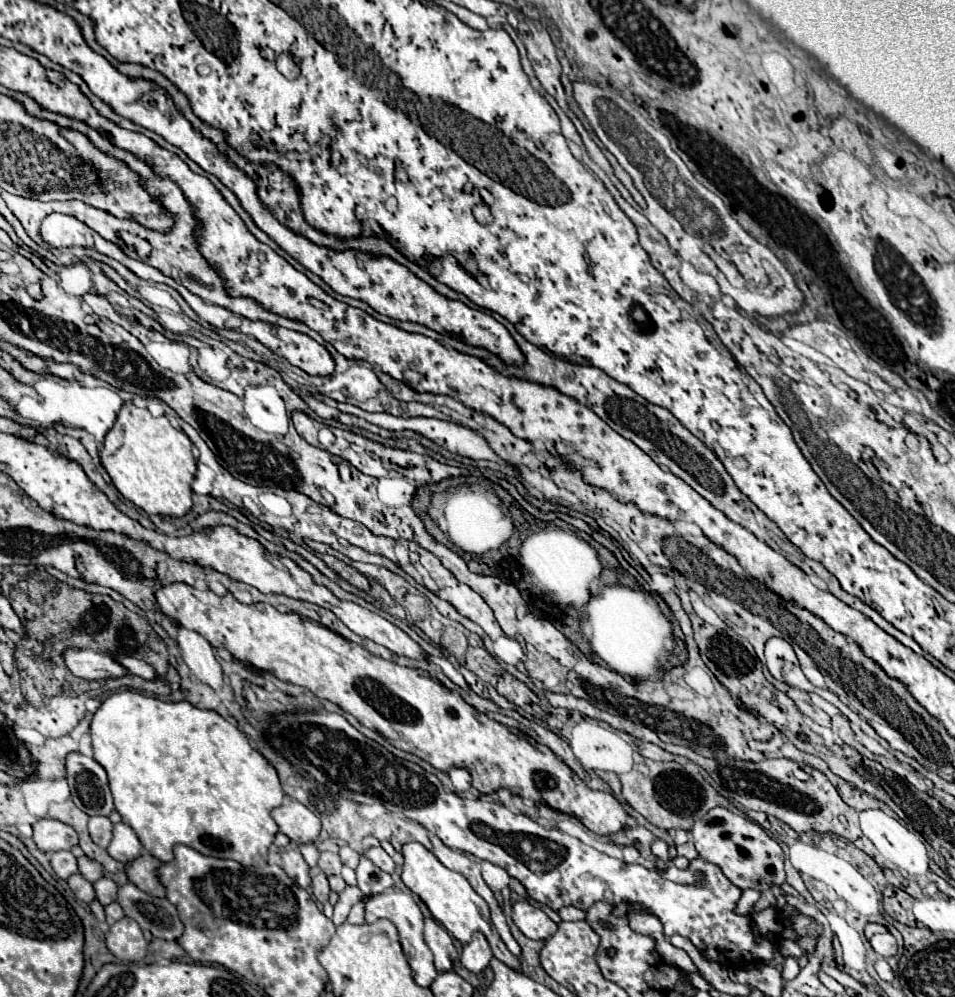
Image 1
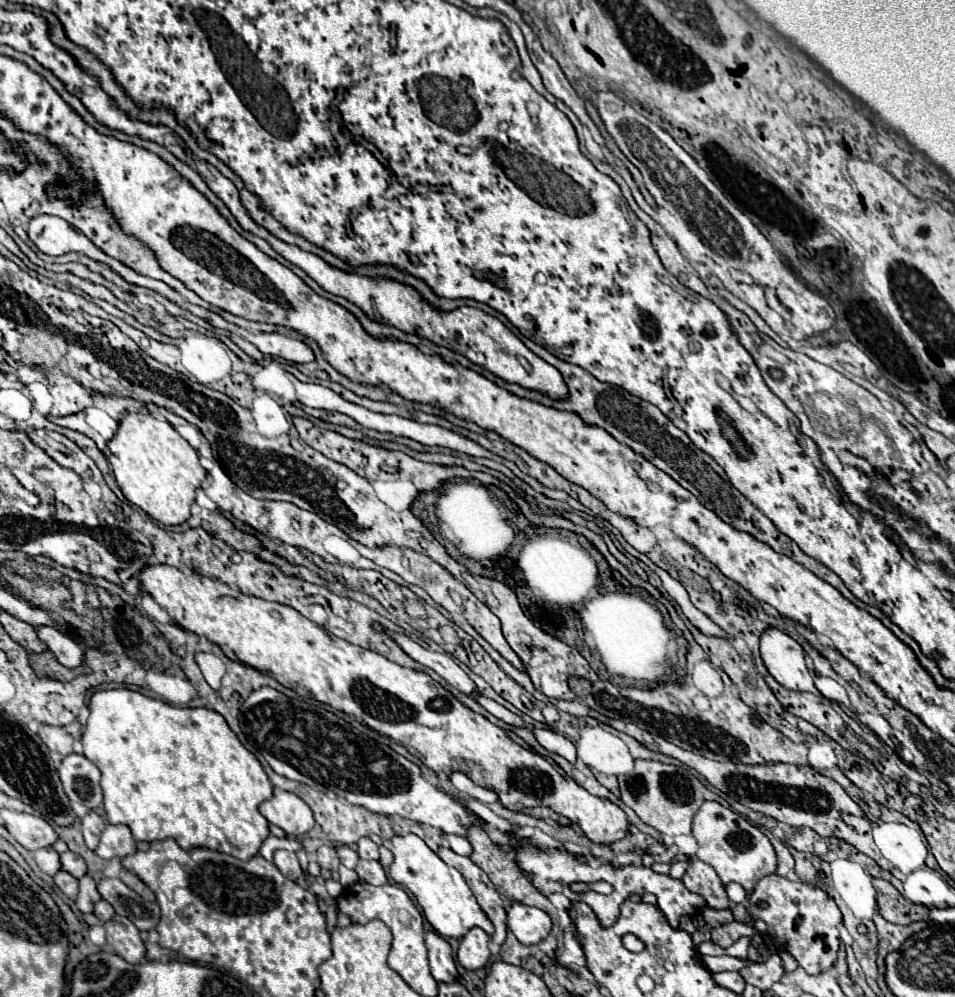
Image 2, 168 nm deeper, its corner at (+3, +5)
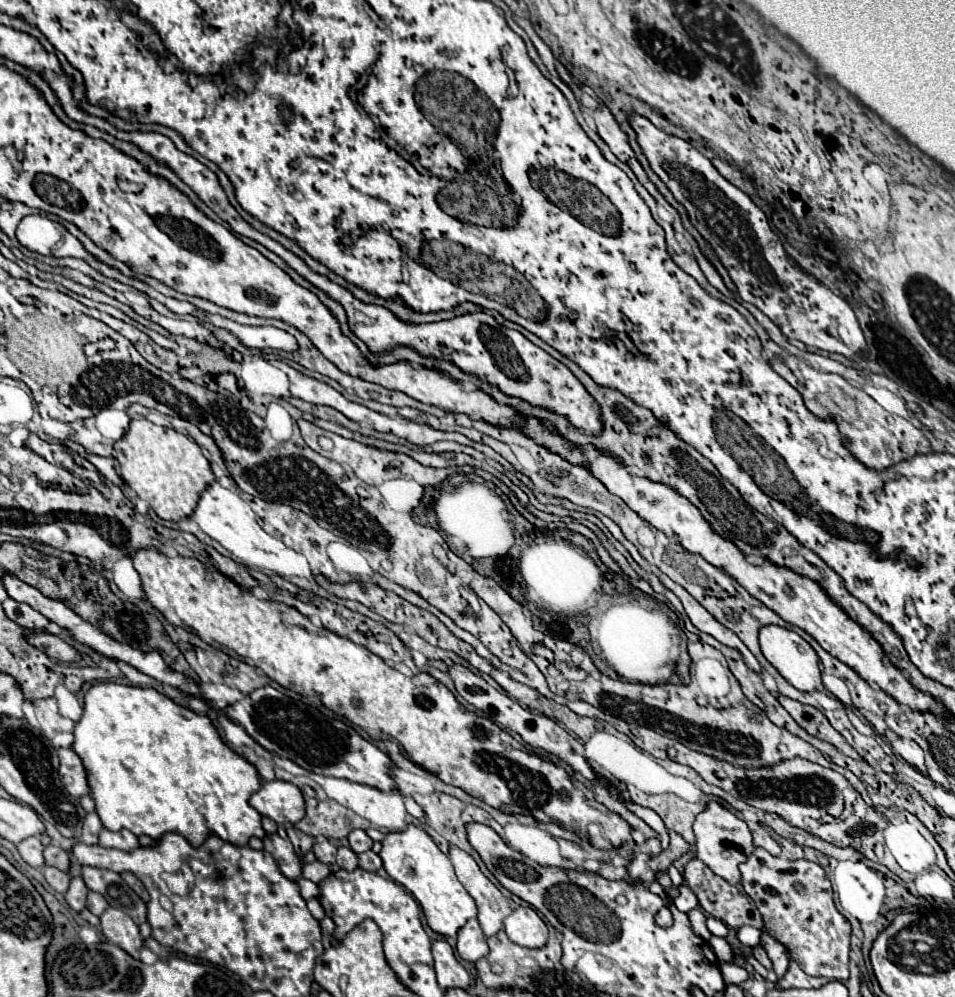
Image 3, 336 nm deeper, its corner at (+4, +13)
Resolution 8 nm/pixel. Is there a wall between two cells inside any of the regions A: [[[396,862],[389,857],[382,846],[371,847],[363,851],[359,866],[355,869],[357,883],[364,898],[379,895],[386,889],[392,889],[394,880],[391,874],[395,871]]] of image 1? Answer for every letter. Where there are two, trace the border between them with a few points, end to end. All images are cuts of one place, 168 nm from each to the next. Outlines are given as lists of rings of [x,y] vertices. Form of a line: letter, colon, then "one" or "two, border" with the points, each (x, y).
A: two, border (363, 852), (376, 866), (390, 874)

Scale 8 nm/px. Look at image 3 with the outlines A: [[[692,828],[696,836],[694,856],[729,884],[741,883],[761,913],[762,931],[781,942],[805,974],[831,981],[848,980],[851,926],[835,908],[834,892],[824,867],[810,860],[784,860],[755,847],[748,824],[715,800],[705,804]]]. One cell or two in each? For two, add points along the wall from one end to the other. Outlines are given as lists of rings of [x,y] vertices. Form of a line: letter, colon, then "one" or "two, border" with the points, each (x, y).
A: two, border (755, 847), (739, 867), (741, 882)

